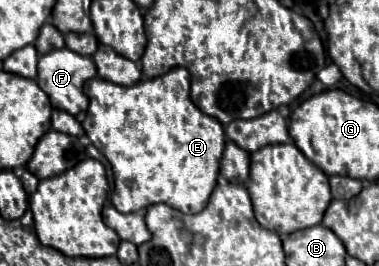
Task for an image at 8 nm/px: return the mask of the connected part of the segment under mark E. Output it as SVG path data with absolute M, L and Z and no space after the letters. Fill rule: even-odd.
M171 68L163 76L141 80L133 86L119 86L103 78L93 78L85 84L89 108L87 118L83 120L83 130L113 168L115 190L111 202L119 212L137 212L157 202L163 202L183 214L195 214L205 208L211 190L217 184L225 132L217 118L203 114L191 102L189 84L187 68Z

